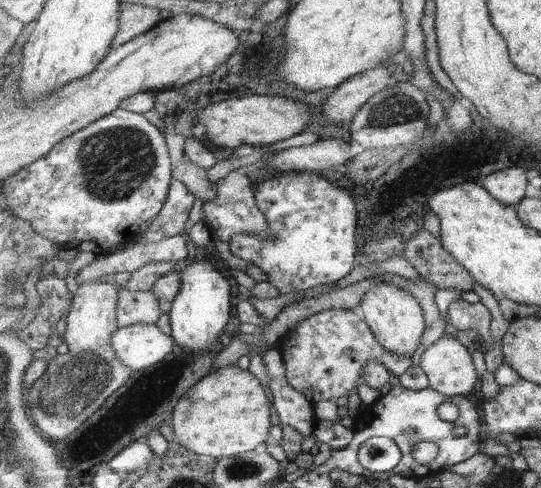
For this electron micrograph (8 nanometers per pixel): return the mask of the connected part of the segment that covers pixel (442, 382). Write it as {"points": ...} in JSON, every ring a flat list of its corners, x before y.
{"points":[[444,336,430,346,421,356,419,365,427,373,430,387,445,396,471,396,475,386,479,384,479,372,473,364,469,348,455,337]]}

